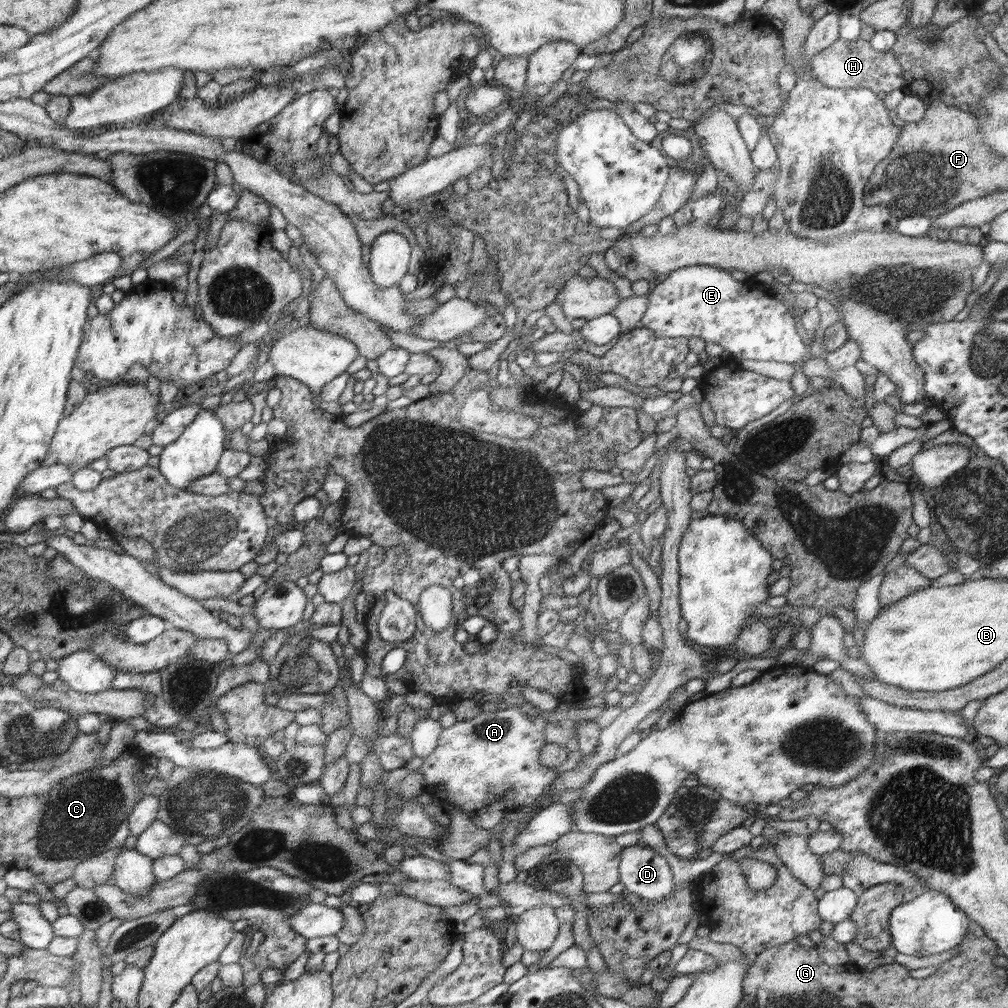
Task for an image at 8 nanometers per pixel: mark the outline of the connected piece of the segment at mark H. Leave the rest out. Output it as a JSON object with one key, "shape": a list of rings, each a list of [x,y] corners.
{"shape":[[[840,38],[822,53],[812,56],[810,75],[814,81],[832,89],[868,88],[874,93],[888,94],[904,86],[904,69],[898,63],[894,52],[878,53],[870,42],[862,40],[844,41]]]}

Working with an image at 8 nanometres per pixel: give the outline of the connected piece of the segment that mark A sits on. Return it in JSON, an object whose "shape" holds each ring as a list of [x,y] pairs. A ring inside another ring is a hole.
{"shape":[[[518,707],[506,709],[498,709],[496,711],[482,711],[478,716],[472,718],[472,720],[456,721],[454,725],[449,728],[443,729],[438,739],[438,744],[434,749],[434,752],[423,759],[423,763],[419,766],[419,773],[424,777],[426,781],[426,790],[432,792],[446,792],[448,802],[453,803],[456,807],[460,808],[467,817],[480,828],[495,831],[495,826],[501,824],[501,820],[505,817],[505,814],[514,809],[528,808],[537,802],[541,798],[541,794],[552,783],[557,780],[558,772],[554,768],[544,766],[540,763],[540,750],[544,744],[546,744],[546,726],[545,720],[542,717],[532,718],[530,714],[525,713]]]}

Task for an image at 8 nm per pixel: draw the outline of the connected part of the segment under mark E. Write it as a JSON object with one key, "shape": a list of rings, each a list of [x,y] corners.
{"shape":[[[712,265],[682,267],[653,283],[647,298],[648,307],[641,326],[655,335],[668,338],[698,336],[706,343],[720,344],[736,362],[742,359],[774,360],[793,365],[804,360],[801,370],[806,376],[828,377],[833,384],[838,382],[848,396],[866,397],[864,374],[854,365],[840,370],[828,368],[824,355],[812,357],[810,348],[796,331],[796,321],[787,306],[760,286],[754,290],[749,288],[727,270]]]}

